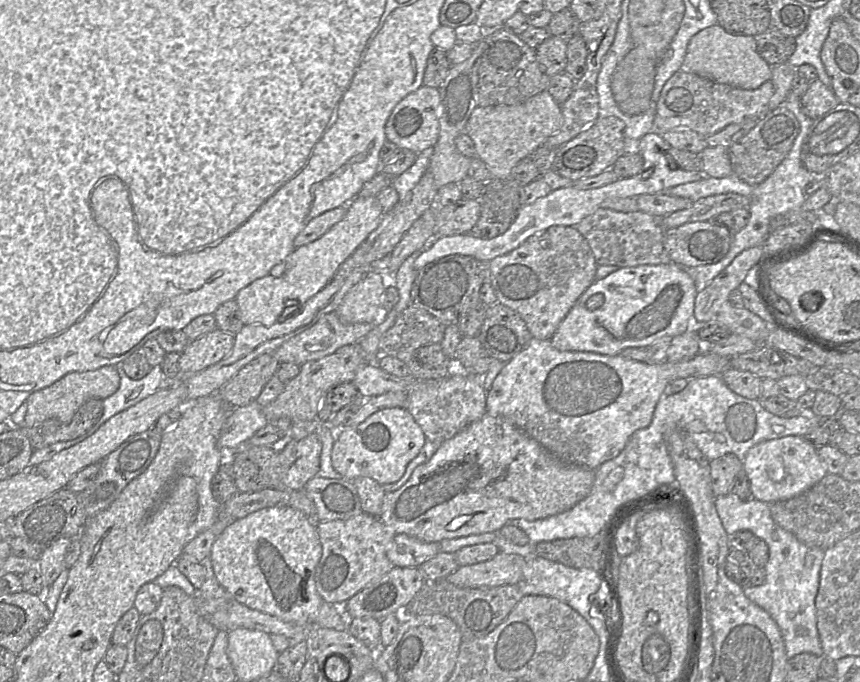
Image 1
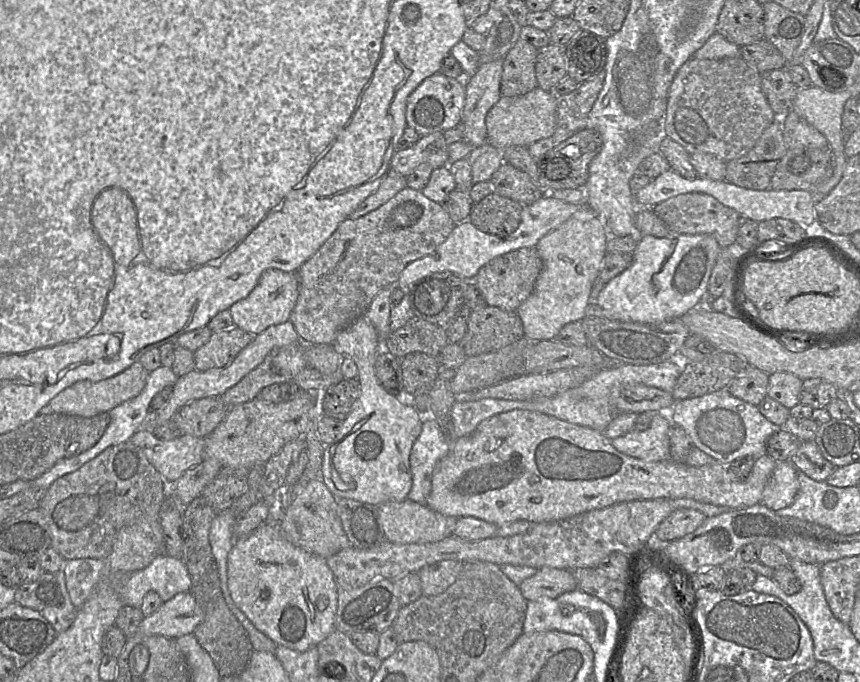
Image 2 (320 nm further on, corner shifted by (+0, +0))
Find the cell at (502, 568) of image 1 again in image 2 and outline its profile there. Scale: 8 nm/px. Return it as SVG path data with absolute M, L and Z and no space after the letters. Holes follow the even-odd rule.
M553 567L538 569L533 576L522 581L518 587L527 601L542 597L556 598L578 588L572 571Z

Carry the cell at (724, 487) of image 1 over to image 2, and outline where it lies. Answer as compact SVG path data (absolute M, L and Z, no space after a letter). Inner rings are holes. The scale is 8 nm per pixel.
M678 509L664 519L655 530L663 541L672 541L693 533L706 520L706 516L695 509Z

